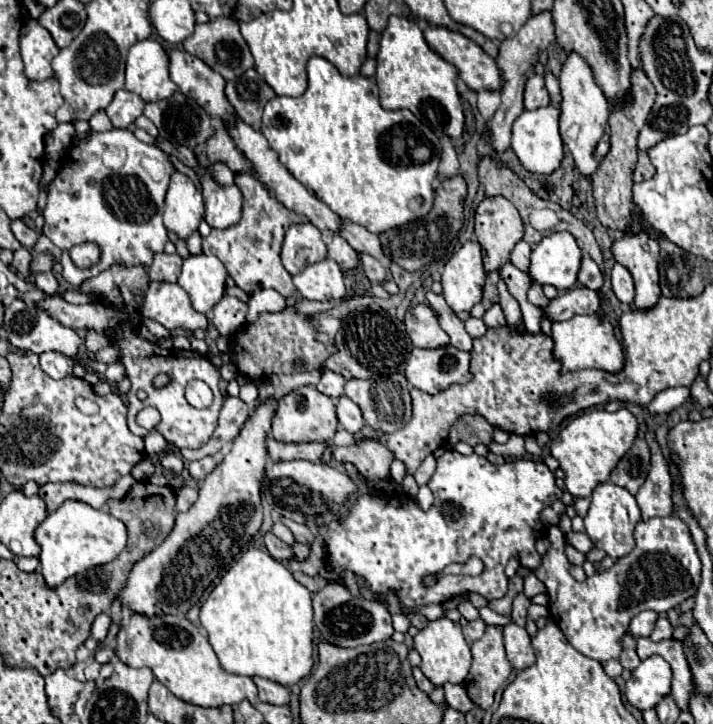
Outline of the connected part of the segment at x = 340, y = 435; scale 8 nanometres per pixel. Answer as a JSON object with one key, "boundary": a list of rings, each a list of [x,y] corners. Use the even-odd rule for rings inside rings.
{"boundary":[[[338,429],[338,433],[334,435],[334,439],[328,443],[328,451],[326,451],[326,457],[332,455],[332,449],[338,447],[338,445],[352,445],[354,443],[354,435],[348,433],[346,429]]]}

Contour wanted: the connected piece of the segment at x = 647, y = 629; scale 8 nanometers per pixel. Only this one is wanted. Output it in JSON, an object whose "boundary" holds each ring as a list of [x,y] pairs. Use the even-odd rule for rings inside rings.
{"boundary":[[[640,611],[638,615],[634,615],[634,619],[630,621],[630,631],[632,635],[638,635],[638,637],[648,637],[654,629],[654,623],[656,623],[658,615],[654,611]]]}

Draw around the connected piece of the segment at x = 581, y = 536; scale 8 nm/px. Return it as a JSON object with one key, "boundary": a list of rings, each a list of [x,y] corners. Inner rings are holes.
{"boundary":[[[570,533],[570,535],[566,535],[566,539],[568,539],[568,543],[570,543],[572,547],[576,547],[580,553],[588,553],[590,549],[594,549],[594,545],[592,545],[592,541],[588,539],[586,533]]]}

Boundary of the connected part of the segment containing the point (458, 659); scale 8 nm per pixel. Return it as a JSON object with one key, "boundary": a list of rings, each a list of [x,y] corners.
{"boundary":[[[436,619],[430,621],[420,633],[414,637],[414,647],[422,657],[420,669],[422,673],[434,683],[434,685],[444,685],[444,683],[462,683],[470,671],[472,665],[472,653],[470,645],[466,643],[462,635],[460,623],[454,623],[450,619]]]}

